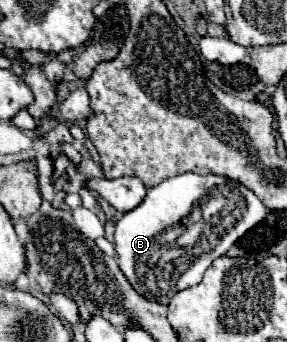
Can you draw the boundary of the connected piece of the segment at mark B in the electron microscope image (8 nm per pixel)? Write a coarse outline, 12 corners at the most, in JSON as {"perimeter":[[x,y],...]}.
{"perimeter":[[179,174],[115,226],[119,268],[169,304],[267,216],[241,182]]}

